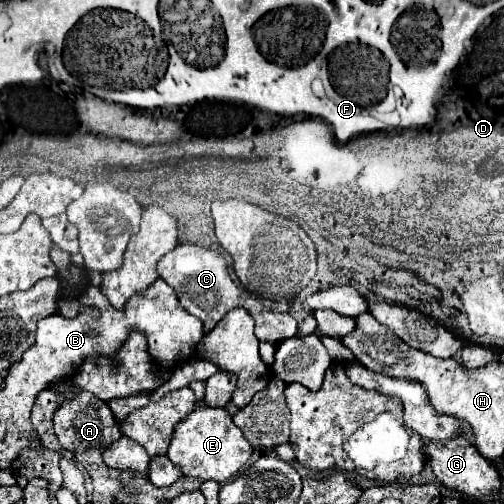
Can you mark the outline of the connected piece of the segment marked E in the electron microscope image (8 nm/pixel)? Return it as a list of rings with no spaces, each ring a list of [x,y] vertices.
[[[207,405],[197,407],[187,419],[183,419],[171,439],[167,457],[181,469],[185,477],[191,479],[215,479],[229,481],[251,457],[253,447],[245,439],[243,431],[231,421],[231,415],[225,409],[213,409]]]

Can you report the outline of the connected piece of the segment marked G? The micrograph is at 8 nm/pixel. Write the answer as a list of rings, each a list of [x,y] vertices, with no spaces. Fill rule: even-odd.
[[[463,435],[451,439],[447,443],[427,443],[425,453],[427,453],[427,461],[429,461],[429,465],[431,465],[431,469],[437,475],[441,485],[455,489],[455,491],[459,491],[475,501],[499,495],[501,479],[499,479],[497,469],[487,459],[483,459],[479,455],[479,451]]]

